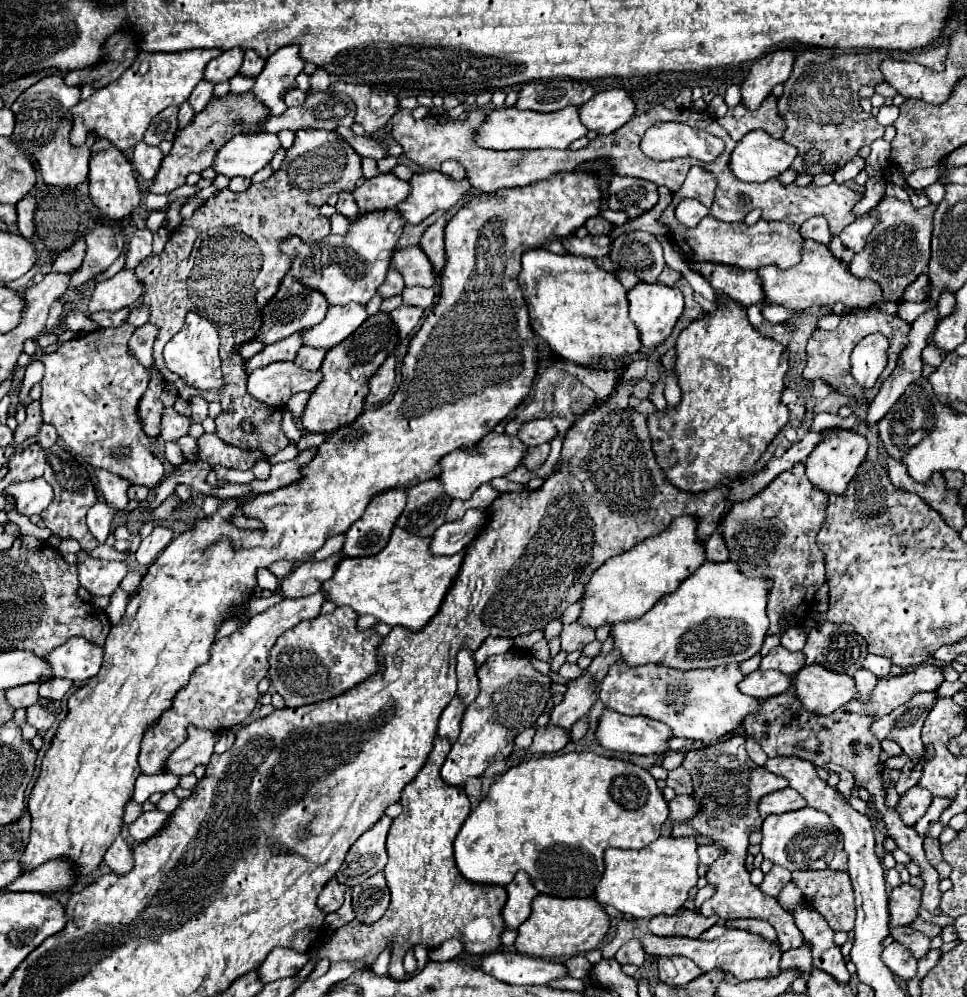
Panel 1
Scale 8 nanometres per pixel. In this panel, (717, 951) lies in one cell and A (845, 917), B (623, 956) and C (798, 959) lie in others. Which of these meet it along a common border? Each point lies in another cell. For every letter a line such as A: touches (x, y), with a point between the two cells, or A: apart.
A: apart
B: touches (642, 948)
C: touches (779, 962)

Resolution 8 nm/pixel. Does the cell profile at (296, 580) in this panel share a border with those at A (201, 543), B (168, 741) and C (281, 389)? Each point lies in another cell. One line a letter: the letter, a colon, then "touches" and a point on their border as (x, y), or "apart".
A: touches (304, 560)
B: touches (302, 596)
C: apart

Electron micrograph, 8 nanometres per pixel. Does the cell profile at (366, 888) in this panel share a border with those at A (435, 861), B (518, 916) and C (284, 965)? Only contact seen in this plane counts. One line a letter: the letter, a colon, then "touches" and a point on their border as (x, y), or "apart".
A: touches (385, 910)
B: apart
C: apart

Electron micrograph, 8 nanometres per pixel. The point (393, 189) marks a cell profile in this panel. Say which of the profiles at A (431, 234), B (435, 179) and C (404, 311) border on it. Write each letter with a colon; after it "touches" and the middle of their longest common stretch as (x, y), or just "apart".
A: apart
B: touches (407, 196)
C: apart

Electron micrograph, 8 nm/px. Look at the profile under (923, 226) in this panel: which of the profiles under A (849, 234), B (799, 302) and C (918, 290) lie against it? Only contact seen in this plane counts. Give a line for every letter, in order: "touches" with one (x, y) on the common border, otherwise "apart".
A: touches (874, 225)
B: touches (873, 281)
C: touches (911, 284)

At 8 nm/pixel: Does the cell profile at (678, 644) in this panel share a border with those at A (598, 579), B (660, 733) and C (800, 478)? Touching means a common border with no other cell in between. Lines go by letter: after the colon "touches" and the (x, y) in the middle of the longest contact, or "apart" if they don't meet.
A: touches (662, 597)
B: apart
C: touches (768, 595)

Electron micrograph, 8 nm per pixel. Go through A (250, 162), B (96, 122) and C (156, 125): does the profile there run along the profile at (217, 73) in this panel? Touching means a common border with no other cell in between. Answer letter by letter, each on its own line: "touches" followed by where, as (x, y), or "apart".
A: apart
B: touches (209, 62)
C: apart

